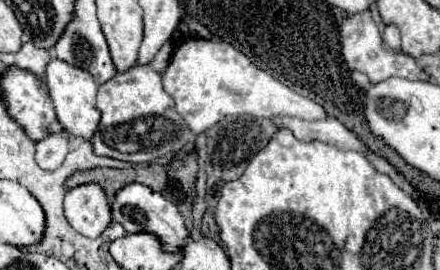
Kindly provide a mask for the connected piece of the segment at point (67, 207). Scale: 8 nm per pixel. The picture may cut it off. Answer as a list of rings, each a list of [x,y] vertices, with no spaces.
[[[98,183],[68,189],[64,199],[64,215],[68,223],[86,237],[100,237],[112,225],[110,203]]]

